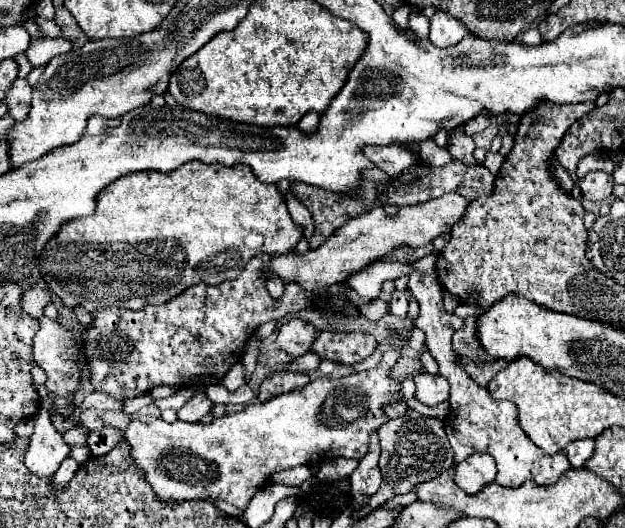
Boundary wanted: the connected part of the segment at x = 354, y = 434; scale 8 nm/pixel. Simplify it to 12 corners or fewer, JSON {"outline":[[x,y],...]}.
{"outline":[[376,369],[210,423],[132,419],[164,503],[246,509],[268,475],[362,459],[400,385]]}

